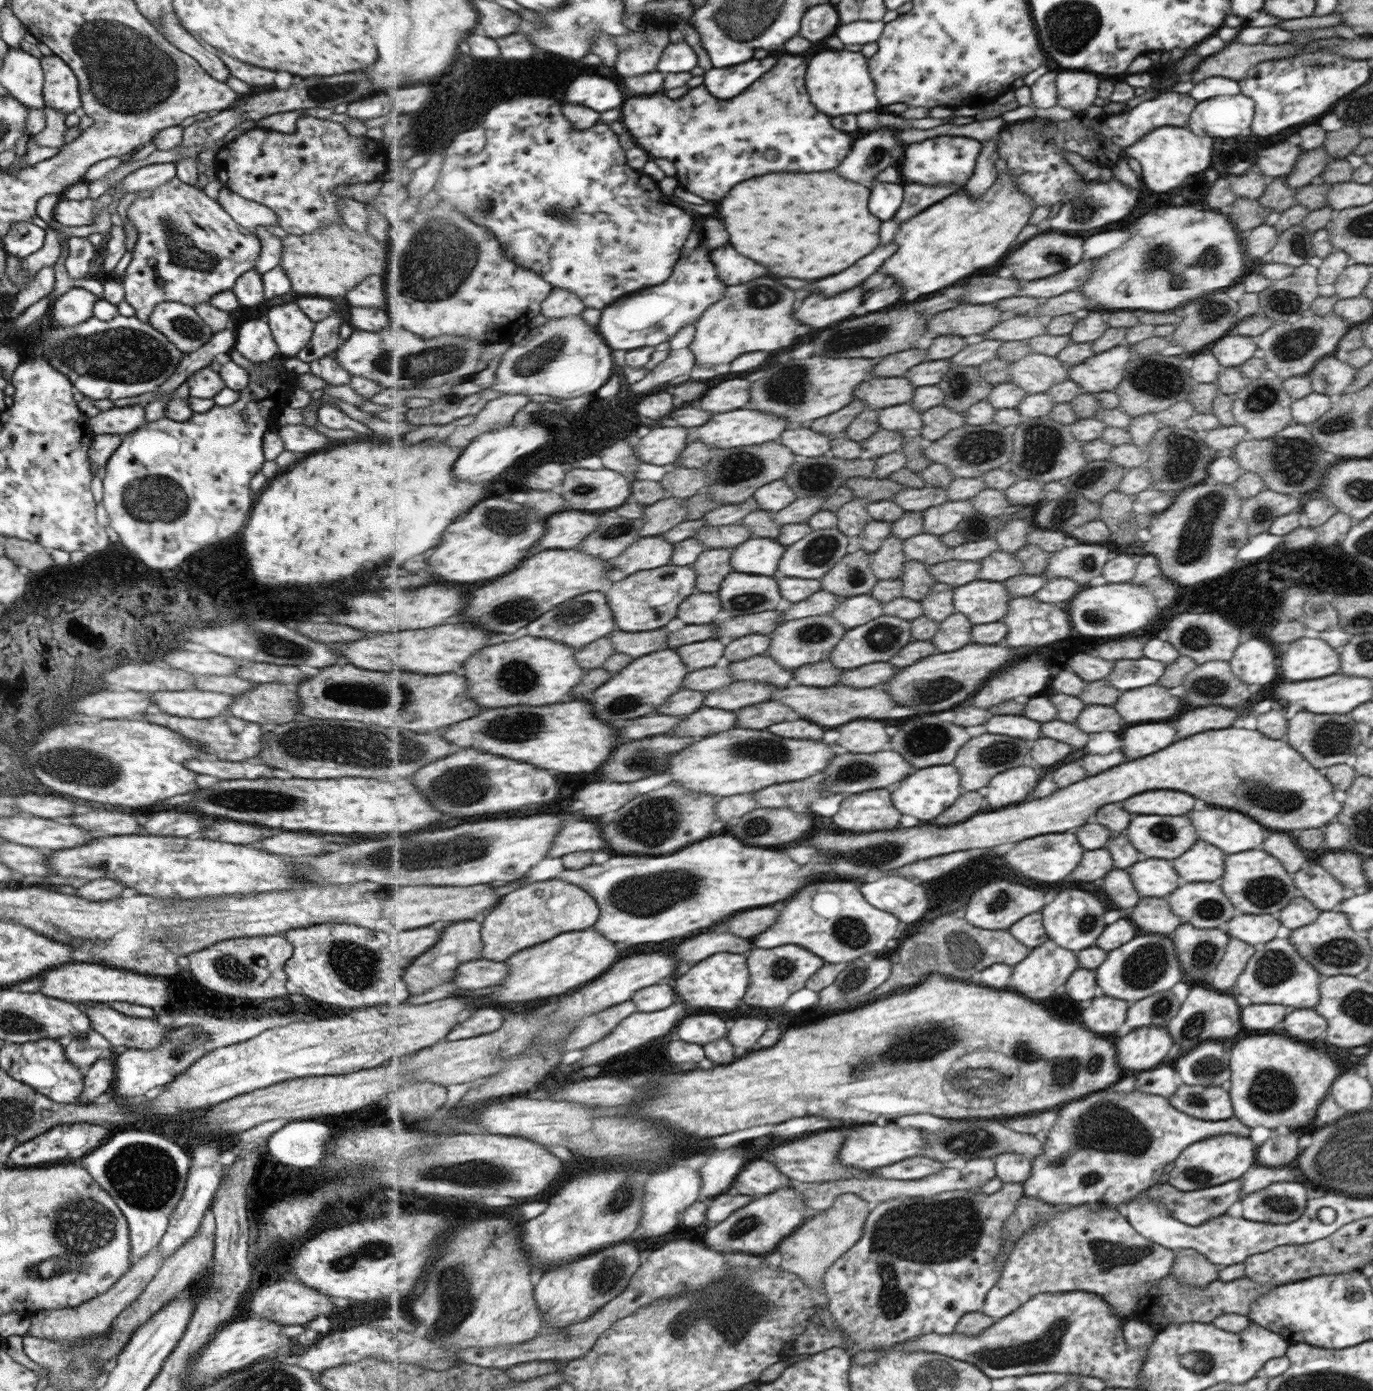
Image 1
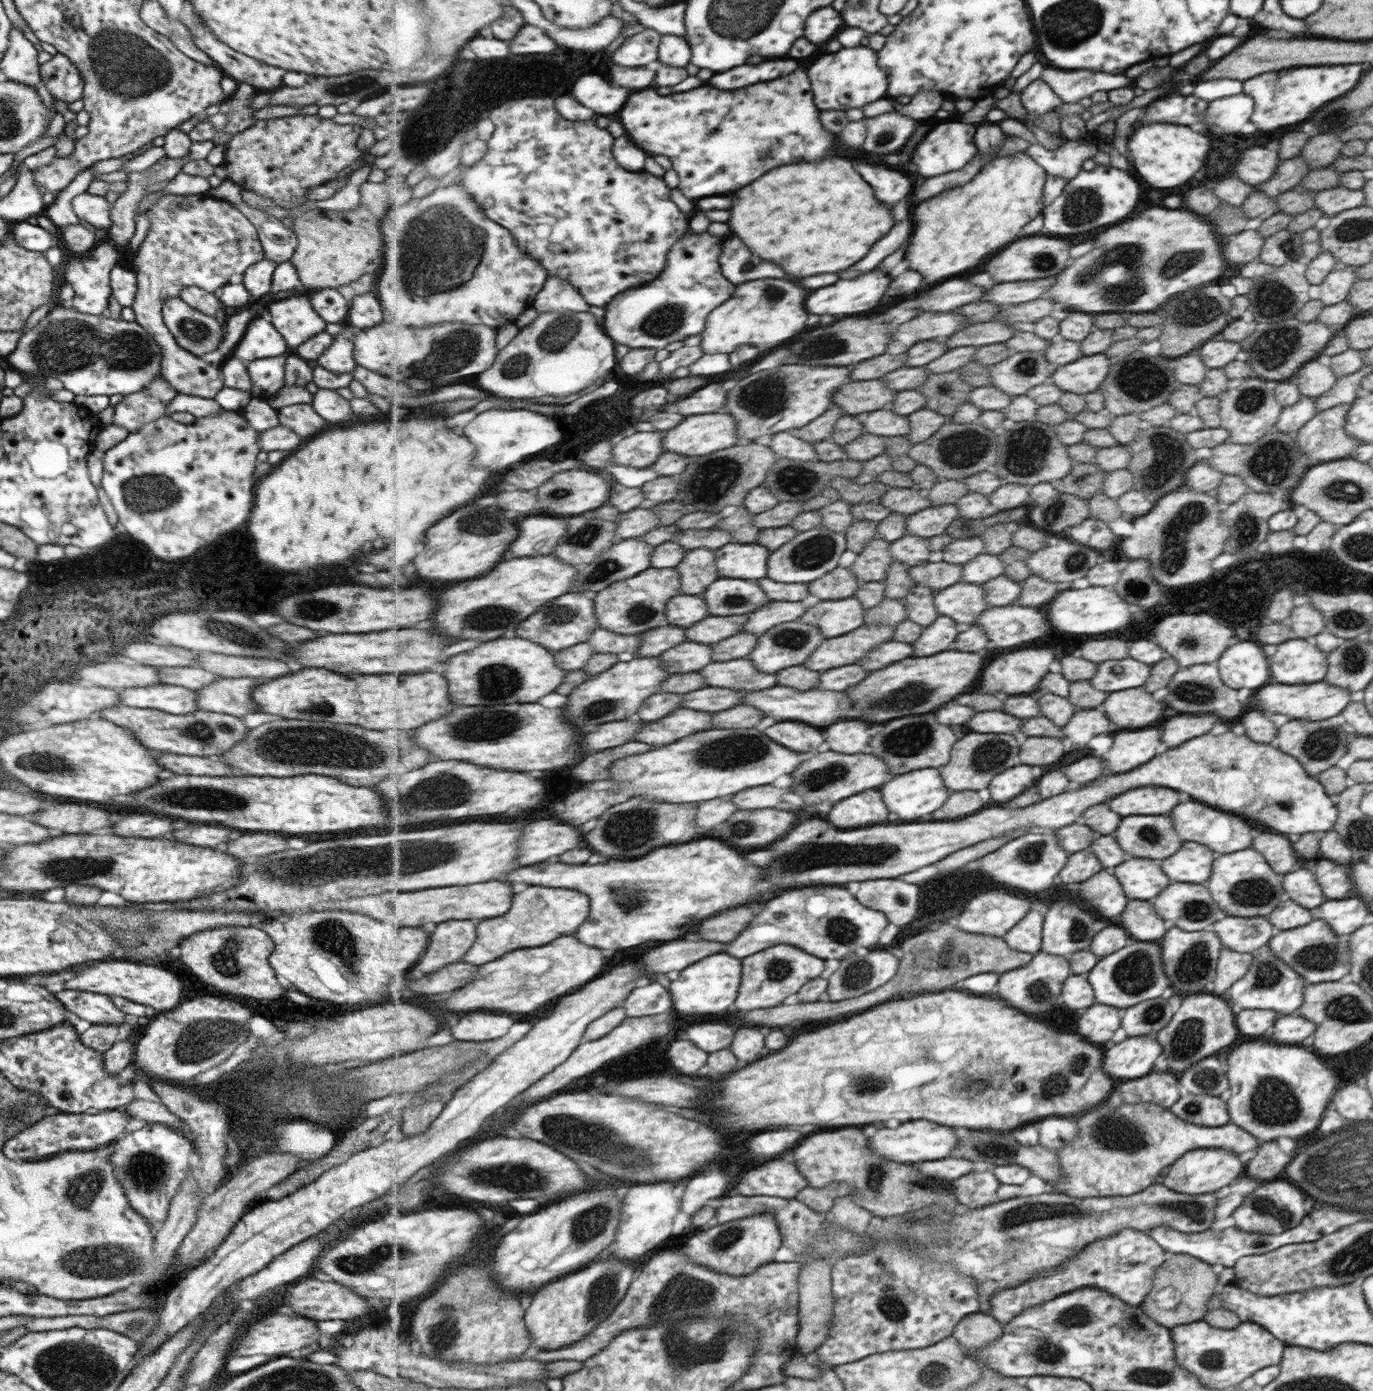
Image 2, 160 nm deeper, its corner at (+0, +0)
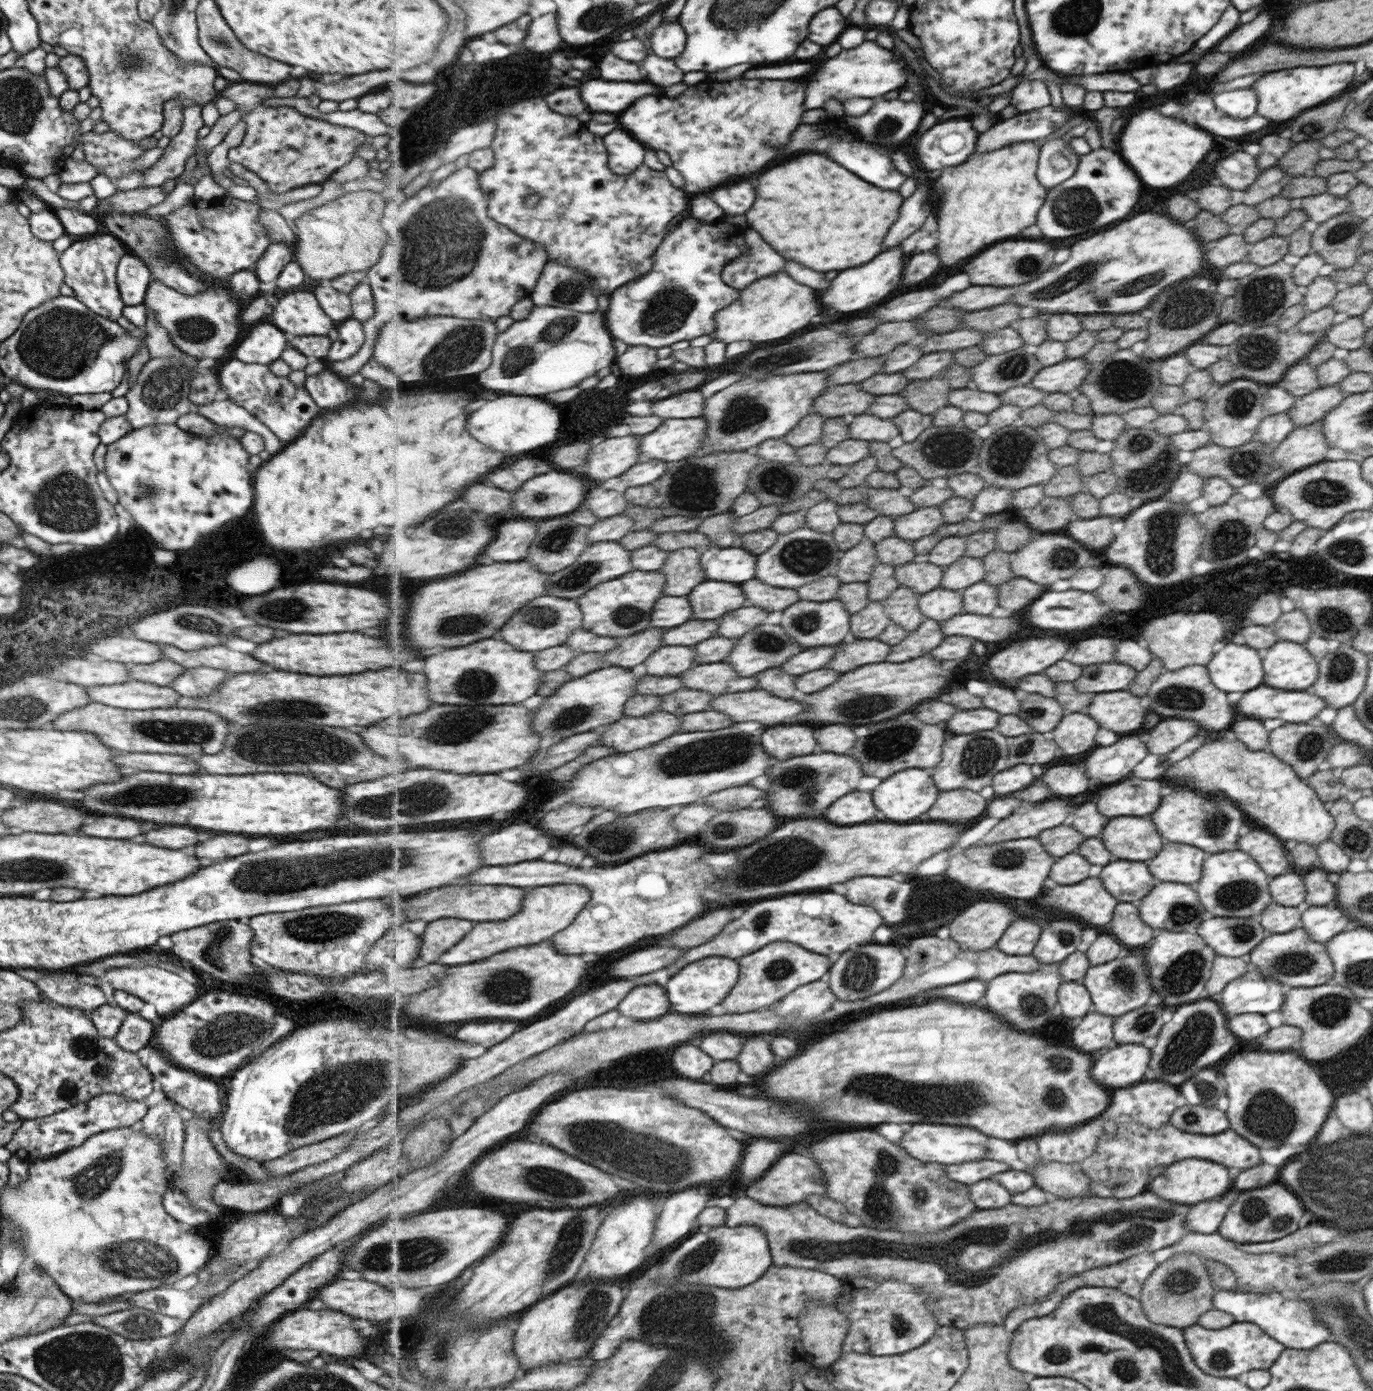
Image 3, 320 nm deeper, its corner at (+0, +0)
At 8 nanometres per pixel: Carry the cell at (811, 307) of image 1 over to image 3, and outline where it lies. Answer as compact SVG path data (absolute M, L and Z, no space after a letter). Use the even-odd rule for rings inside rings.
M901 246L891 248L889 252L883 252L879 258L875 258L875 262L869 262L867 266L859 266L853 270L845 270L841 272L835 280L833 286L825 292L823 296L823 304L837 308L839 312L857 312L857 310L865 310L871 308L875 304L879 304L881 300L885 300L901 282L905 270L905 252Z

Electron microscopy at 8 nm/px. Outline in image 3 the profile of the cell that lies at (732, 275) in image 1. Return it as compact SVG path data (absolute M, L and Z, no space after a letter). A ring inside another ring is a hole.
M749 230L747 240L751 242L751 254L729 262L722 274L727 284L740 291L763 276L783 270L787 264L787 260L777 254L757 230Z

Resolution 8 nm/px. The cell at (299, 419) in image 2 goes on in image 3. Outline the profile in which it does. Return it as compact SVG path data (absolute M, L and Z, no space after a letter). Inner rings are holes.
M231 359L219 368L216 376L220 388L227 394L227 400L252 414L281 443L287 444L297 434L301 434L311 419L321 411L304 387L296 387L287 377L275 376L267 365L247 364Z

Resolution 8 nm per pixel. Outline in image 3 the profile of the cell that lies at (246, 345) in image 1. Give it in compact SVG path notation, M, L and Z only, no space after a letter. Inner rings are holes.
M270 322L253 326L245 338L233 350L233 356L241 362L267 365L279 359L288 336Z

